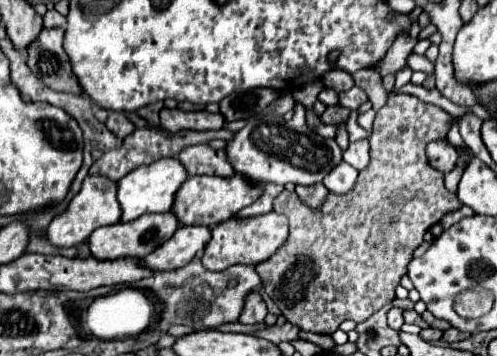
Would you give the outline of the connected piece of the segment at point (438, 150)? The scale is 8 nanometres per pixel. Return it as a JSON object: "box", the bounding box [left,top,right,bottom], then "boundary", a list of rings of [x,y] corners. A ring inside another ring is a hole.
{"box":[426,140,458,174],"boundary":[[[438,140],[438,142],[430,142],[428,148],[426,148],[426,156],[428,156],[428,162],[432,168],[436,168],[438,172],[446,174],[450,172],[454,166],[456,166],[456,160],[458,156],[452,152],[454,148],[446,146],[446,142]]]}

